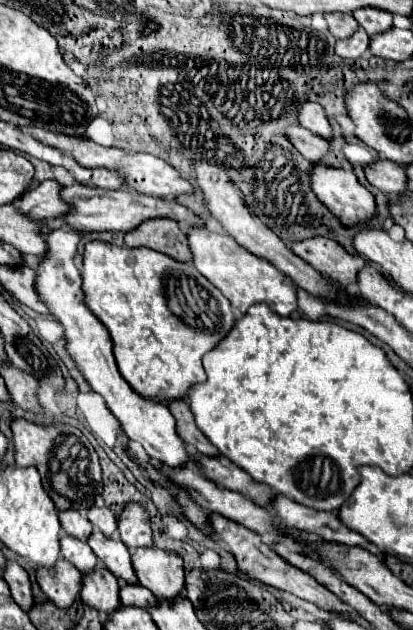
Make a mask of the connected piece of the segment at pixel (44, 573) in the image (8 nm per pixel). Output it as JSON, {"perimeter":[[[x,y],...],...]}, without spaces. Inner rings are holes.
{"perimeter":[[[63,559],[57,561],[57,567],[39,567],[37,581],[43,593],[61,609],[69,609],[77,595],[81,593],[81,573]]]}

